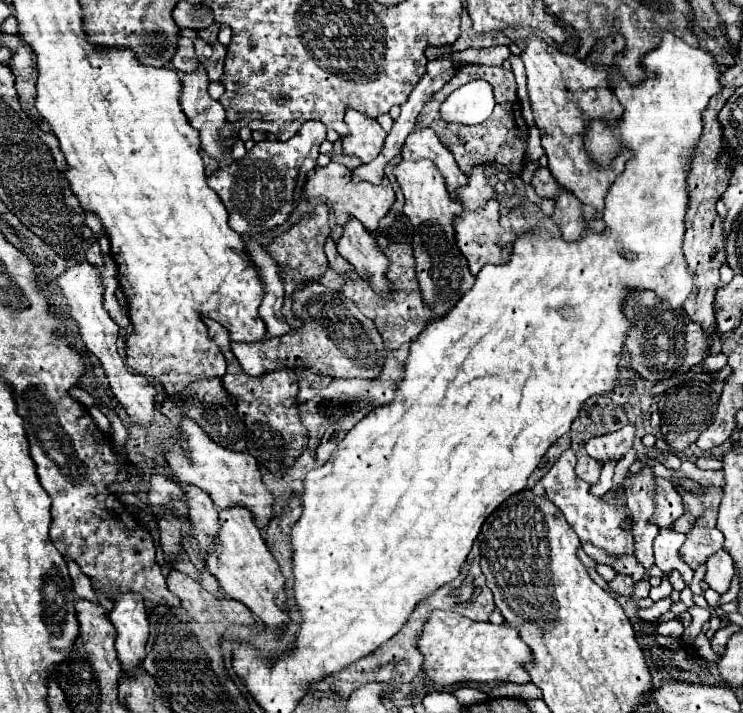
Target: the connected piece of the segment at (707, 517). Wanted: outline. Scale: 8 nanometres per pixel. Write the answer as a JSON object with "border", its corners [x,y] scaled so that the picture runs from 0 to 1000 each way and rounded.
{"border":[[[957,684],[957,698],[946,707],[946,721],[933,732],[933,741],[922,749],[925,757],[914,771],[917,785],[938,799],[973,766],[973,749],[965,741],[965,715],[970,704],[970,684]]]}

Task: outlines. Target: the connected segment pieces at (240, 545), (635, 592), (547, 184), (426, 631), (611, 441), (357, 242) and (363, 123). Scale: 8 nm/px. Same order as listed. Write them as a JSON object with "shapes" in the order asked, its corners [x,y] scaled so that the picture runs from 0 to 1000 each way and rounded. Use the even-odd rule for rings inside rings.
{"shapes":[[[[311,710],[295,715],[297,741],[292,743],[292,760],[279,771],[276,794],[292,811],[306,839],[327,844],[343,864],[349,864],[359,878],[376,881],[389,867],[384,861],[384,830],[381,808],[373,788],[367,785],[351,743],[343,735],[341,721],[330,710]]],[[[865,811],[865,813],[860,813],[860,816],[852,819],[847,839],[849,839],[849,842],[852,842],[852,839],[868,839],[868,836],[873,833],[873,825],[876,825],[876,822],[873,822],[873,811]]],[[[723,236],[717,244],[717,252],[715,252],[715,261],[720,264],[720,269],[728,278],[747,278],[747,272],[752,266],[752,258],[744,250],[744,244],[739,241],[739,236]]],[[[583,856],[561,895],[561,912],[569,917],[569,962],[607,965],[612,959],[677,959],[712,957],[704,931],[715,928],[715,912],[699,895],[693,881],[682,875],[666,878],[661,872],[637,872],[620,861],[602,856]]],[[[844,592],[838,600],[822,606],[822,609],[795,614],[787,623],[790,637],[803,642],[803,645],[809,645],[809,648],[817,648],[820,642],[830,642],[833,645],[844,634],[844,628],[852,626],[855,603],[857,603],[857,597],[852,592]]],[[[470,306],[462,317],[462,328],[454,337],[454,353],[475,370],[475,376],[502,401],[502,407],[521,412],[524,396],[518,393],[518,379],[524,373],[521,362],[507,351],[505,334],[480,306]]],[[[467,151],[464,171],[470,177],[470,191],[459,196],[462,213],[483,219],[489,227],[499,227],[502,222],[507,222],[521,191],[513,174],[475,151]]]]}

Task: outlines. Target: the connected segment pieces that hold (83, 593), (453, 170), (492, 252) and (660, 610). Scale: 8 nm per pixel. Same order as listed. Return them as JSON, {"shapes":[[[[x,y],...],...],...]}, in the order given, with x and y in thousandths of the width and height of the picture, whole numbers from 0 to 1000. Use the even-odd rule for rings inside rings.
{"shapes":[[[[90,785],[90,791],[93,791],[93,805],[96,805],[96,813],[98,813],[101,833],[104,833],[106,839],[131,844],[131,839],[128,839],[128,833],[125,833],[125,825],[122,825],[122,813],[120,813],[117,808],[112,808],[112,802],[106,799],[106,791],[104,791],[104,788],[96,788],[96,785]]],[[[561,180],[559,185],[550,188],[550,194],[542,202],[540,219],[548,224],[564,224],[564,222],[577,222],[591,233],[594,244],[599,247],[602,264],[607,269],[607,278],[612,278],[612,264],[629,258],[629,247],[618,238],[612,222],[604,216],[602,205],[591,196],[583,180]]],[[[661,281],[658,286],[647,289],[639,297],[629,297],[623,295],[623,300],[618,300],[615,306],[610,306],[610,320],[612,320],[612,337],[615,337],[615,348],[620,351],[620,356],[629,362],[631,367],[631,379],[634,384],[642,384],[655,367],[682,367],[685,362],[685,342],[690,339],[690,328],[682,328],[674,317],[672,317],[672,283]]],[[[902,837],[890,840],[882,844],[876,853],[868,856],[860,854],[857,857],[857,864],[872,872],[886,870],[890,863],[900,857],[904,846]]]]}

